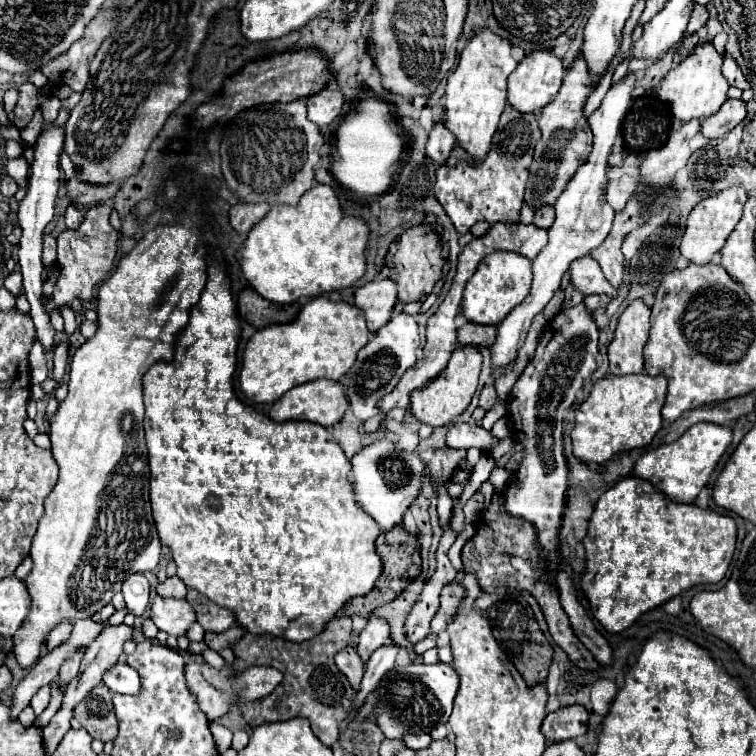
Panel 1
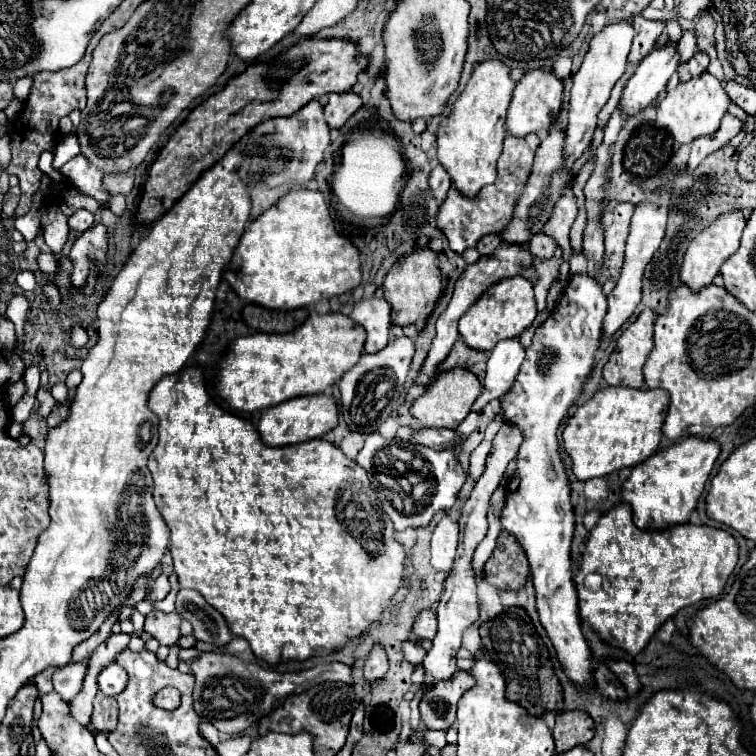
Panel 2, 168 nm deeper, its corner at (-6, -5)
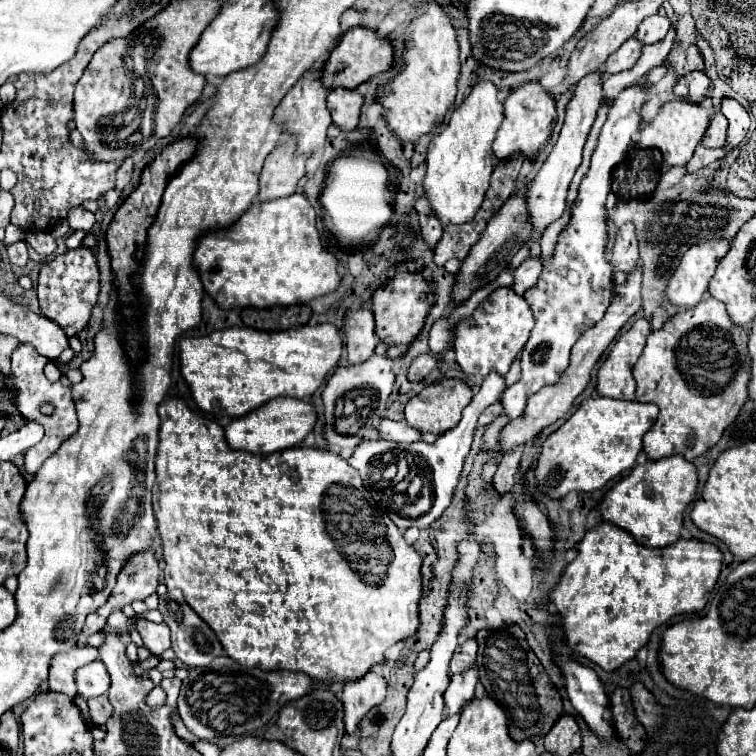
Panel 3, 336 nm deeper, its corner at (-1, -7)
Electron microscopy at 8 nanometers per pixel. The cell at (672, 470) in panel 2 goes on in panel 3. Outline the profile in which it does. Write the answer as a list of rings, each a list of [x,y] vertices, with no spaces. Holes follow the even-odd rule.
[[[671,455],[659,461],[635,465],[621,477],[599,503],[599,515],[605,523],[625,529],[643,547],[667,547],[679,539],[683,513],[697,491],[697,469],[683,455]]]

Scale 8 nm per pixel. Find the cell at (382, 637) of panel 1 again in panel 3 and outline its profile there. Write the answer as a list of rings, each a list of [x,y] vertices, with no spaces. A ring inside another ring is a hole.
[[[373,671],[363,675],[363,679],[359,679],[359,683],[347,683],[343,687],[343,699],[341,701],[343,701],[343,707],[345,707],[343,723],[345,723],[347,735],[351,735],[359,727],[361,719],[373,707],[383,703],[385,689],[387,689],[385,679],[379,677]]]

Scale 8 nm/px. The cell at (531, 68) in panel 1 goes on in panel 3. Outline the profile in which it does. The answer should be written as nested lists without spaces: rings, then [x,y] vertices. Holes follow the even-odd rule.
[[[535,81],[521,85],[505,101],[505,119],[501,127],[497,129],[497,137],[491,147],[495,159],[509,161],[515,155],[533,159],[539,153],[539,149],[549,141],[551,131],[555,127],[555,119],[557,119],[557,111],[555,111],[555,101],[551,99],[551,95]]]

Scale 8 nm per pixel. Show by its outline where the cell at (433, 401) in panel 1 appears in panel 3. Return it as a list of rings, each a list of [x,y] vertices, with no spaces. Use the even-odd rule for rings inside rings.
[[[441,379],[437,383],[427,385],[421,393],[413,395],[407,405],[405,405],[405,421],[409,427],[415,427],[421,433],[435,433],[441,435],[449,429],[453,429],[459,419],[461,419],[461,411],[471,403],[473,393],[471,387],[461,381],[461,379]]]

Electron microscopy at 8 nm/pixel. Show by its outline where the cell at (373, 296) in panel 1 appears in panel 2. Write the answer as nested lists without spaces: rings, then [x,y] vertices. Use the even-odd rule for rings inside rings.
[[[380,295],[362,299],[354,305],[350,317],[352,317],[352,321],[356,321],[358,325],[362,325],[366,329],[368,337],[366,337],[364,349],[368,353],[380,351],[390,341],[390,327],[392,327],[390,313],[392,313],[390,303]]]

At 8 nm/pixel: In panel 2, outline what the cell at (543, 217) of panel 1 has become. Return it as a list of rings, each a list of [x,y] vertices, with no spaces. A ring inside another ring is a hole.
[[[536,233],[536,235],[530,239],[530,251],[532,251],[532,255],[536,257],[536,261],[542,261],[542,259],[552,257],[556,249],[558,249],[556,239],[550,237],[550,235],[546,235],[546,233]]]

